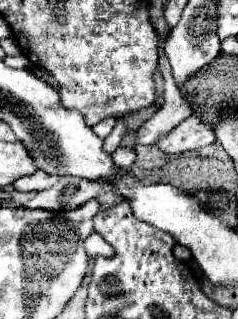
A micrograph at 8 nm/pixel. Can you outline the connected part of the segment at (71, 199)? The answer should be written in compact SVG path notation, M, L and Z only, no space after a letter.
M60 177L58 183L46 191L38 191L24 207L28 209L46 209L52 213L72 211L82 207L88 199L112 191L104 181L86 181L80 177Z

